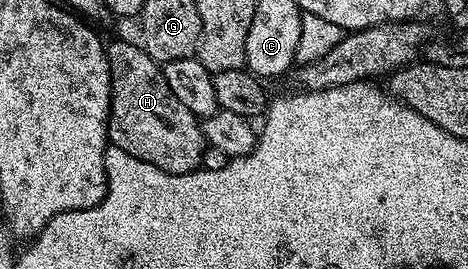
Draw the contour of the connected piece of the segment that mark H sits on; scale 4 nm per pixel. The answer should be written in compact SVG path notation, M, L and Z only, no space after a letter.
M116 40L106 51L113 78L109 141L170 174L197 171L204 159L204 130L197 116L172 93L163 67L139 43Z

